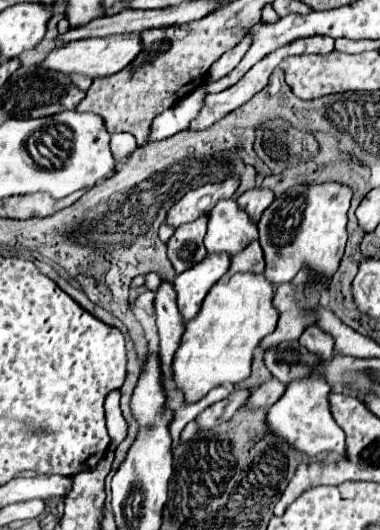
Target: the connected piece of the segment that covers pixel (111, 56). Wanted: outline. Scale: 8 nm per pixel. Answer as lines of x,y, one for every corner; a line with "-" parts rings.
130,33
130,35
110,35
110,37
102,37
102,39
78,39
72,43
64,43
56,49
52,49
48,53
48,57
38,65
42,69
50,69
50,71
58,71
58,73
66,73
66,75
86,75
86,77
104,77
104,75
114,75
120,69
124,69
140,51
142,43
140,43
140,35
138,33

